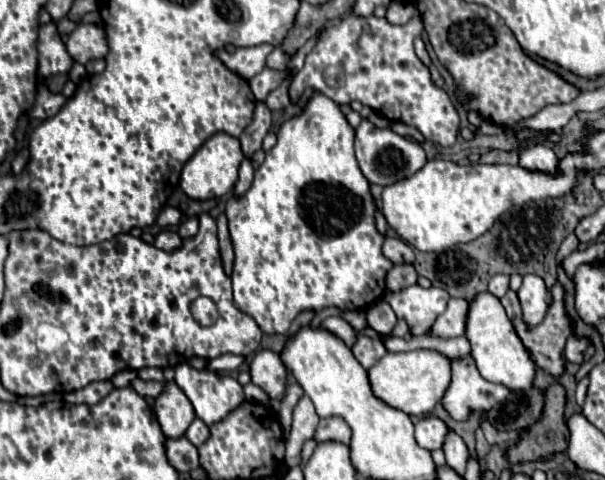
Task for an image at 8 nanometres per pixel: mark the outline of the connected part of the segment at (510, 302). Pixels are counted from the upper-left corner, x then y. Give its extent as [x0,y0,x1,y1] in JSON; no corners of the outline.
[500,282,574,378]

